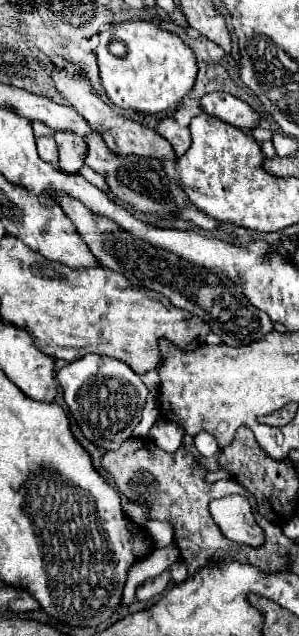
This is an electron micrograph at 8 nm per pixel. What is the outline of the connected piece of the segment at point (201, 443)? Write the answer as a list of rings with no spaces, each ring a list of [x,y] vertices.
[[[200,432],[196,438],[194,438],[194,446],[198,448],[198,452],[202,456],[214,456],[218,452],[218,444],[216,444],[216,438],[208,432]]]

